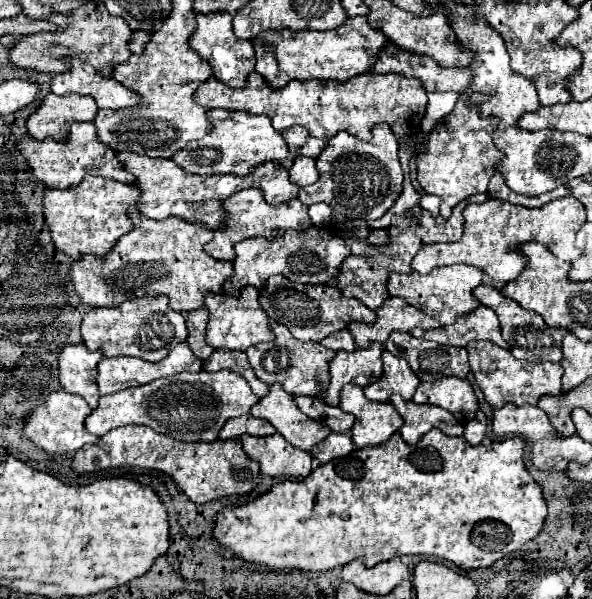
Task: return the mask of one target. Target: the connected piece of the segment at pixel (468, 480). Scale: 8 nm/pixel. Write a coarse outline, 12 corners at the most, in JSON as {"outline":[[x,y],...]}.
{"outline":[[396,432],[224,506],[232,558],[486,568],[542,530],[524,440]]}

